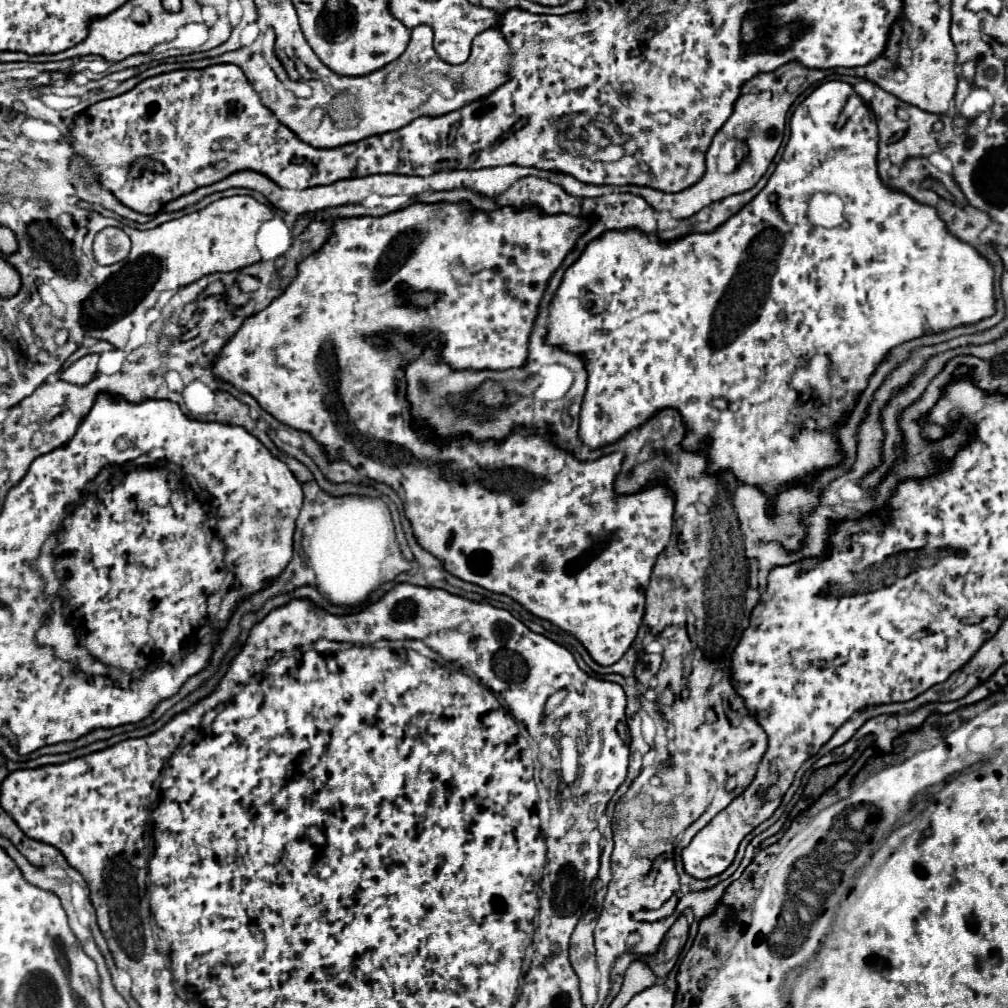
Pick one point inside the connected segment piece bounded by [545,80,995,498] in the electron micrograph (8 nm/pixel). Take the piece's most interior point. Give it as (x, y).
(713, 324)

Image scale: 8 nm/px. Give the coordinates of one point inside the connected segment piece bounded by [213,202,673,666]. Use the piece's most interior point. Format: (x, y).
(523, 518)

